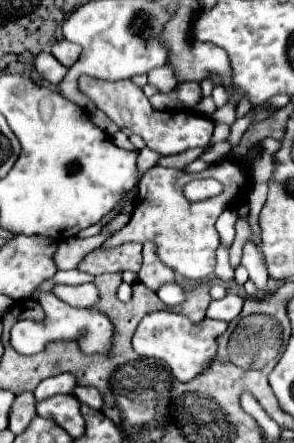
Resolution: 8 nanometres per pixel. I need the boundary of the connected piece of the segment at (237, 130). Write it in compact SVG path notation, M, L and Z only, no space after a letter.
M254 108L246 114L246 116L242 116L242 118L238 118L234 124L232 124L232 132L230 132L230 138L228 138L228 142L232 144L232 146L236 146L238 142L240 142L240 138L242 138L242 134L246 132L246 128L250 126L250 122L252 122L252 118L254 118Z

